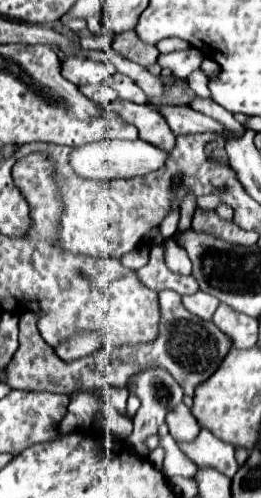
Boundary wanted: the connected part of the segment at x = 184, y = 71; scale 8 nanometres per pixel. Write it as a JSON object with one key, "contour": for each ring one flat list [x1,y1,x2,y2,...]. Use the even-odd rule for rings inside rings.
{"contour":[[194,47,186,51,172,51,166,55,158,55,160,67,170,69,172,75,178,79,186,79,202,61,204,61,204,53]]}

